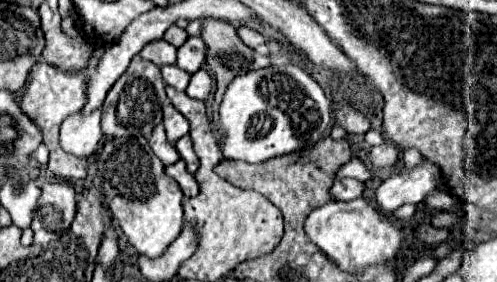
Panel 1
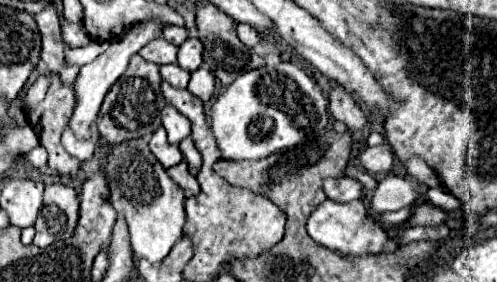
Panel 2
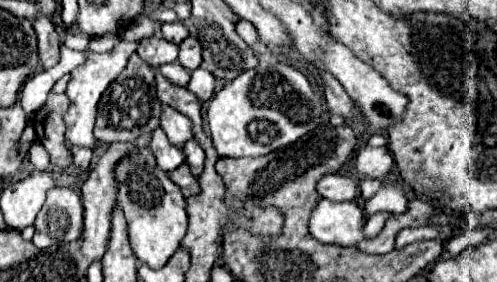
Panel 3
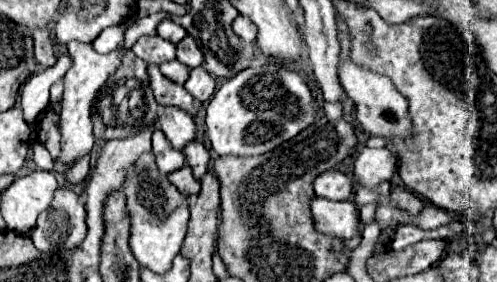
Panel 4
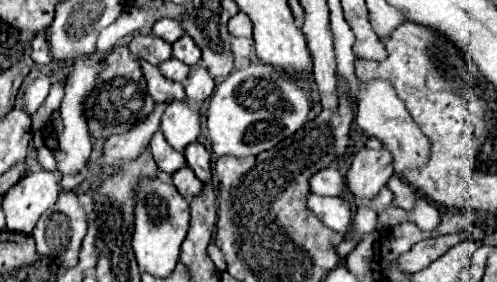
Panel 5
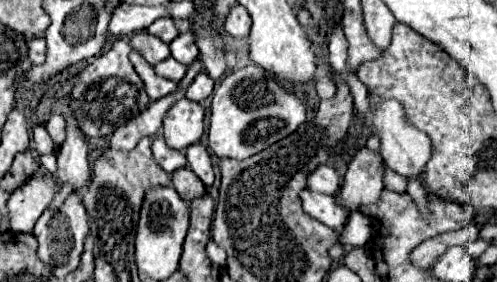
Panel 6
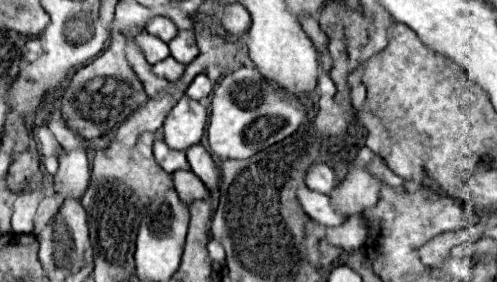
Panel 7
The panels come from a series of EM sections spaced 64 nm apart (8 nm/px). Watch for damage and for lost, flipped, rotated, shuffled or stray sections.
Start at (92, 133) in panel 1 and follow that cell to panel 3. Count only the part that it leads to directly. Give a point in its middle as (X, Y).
(82, 156)

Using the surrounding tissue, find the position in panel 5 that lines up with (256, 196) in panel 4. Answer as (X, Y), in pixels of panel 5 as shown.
(256, 196)

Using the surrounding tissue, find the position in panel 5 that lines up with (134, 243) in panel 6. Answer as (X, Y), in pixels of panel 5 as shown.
(134, 243)

